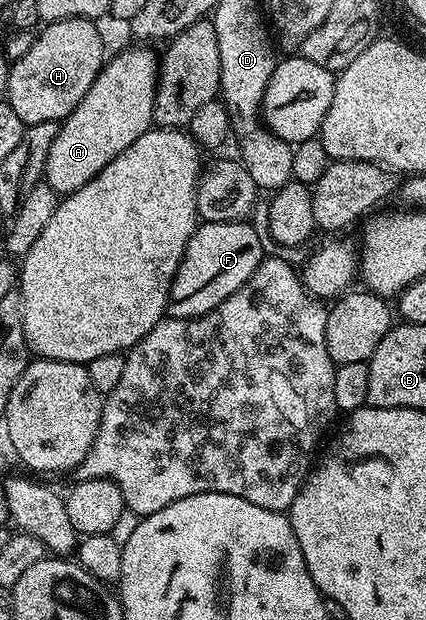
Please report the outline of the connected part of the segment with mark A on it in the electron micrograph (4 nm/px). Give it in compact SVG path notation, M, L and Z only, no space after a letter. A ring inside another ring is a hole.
M135 44L132 47L132 50L123 50L112 58L110 55L104 61L97 80L93 80L89 92L81 96L81 104L77 104L71 115L63 119L57 140L49 144L43 178L61 196L77 192L89 184L89 180L93 180L105 164L117 160L117 156L121 156L137 136L152 129L161 58L146 45Z

